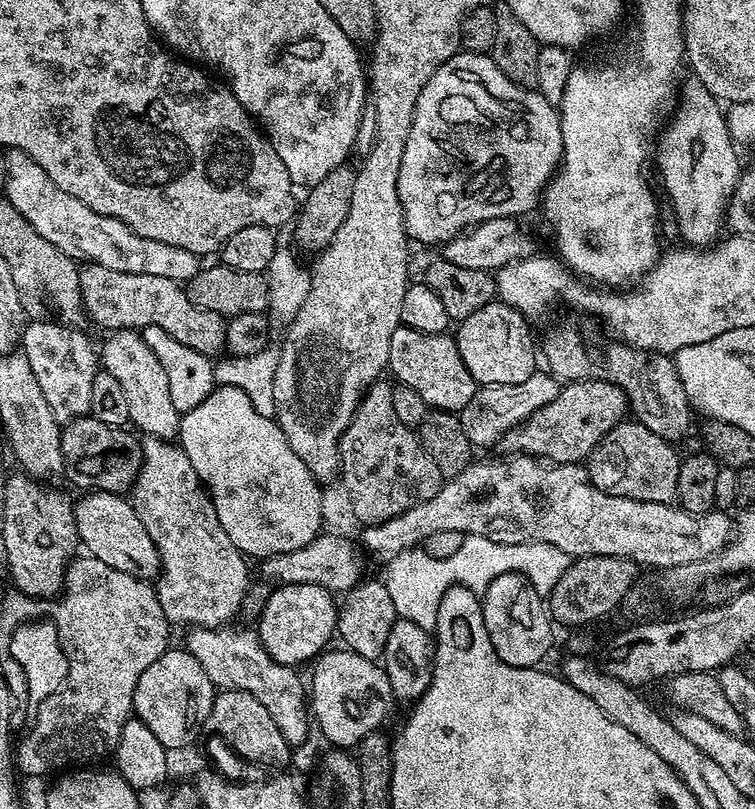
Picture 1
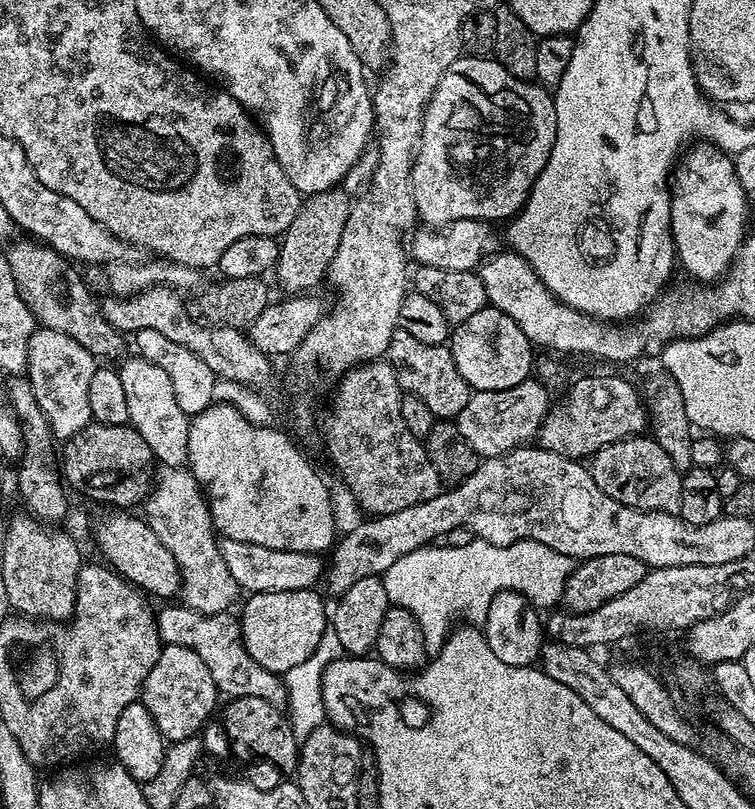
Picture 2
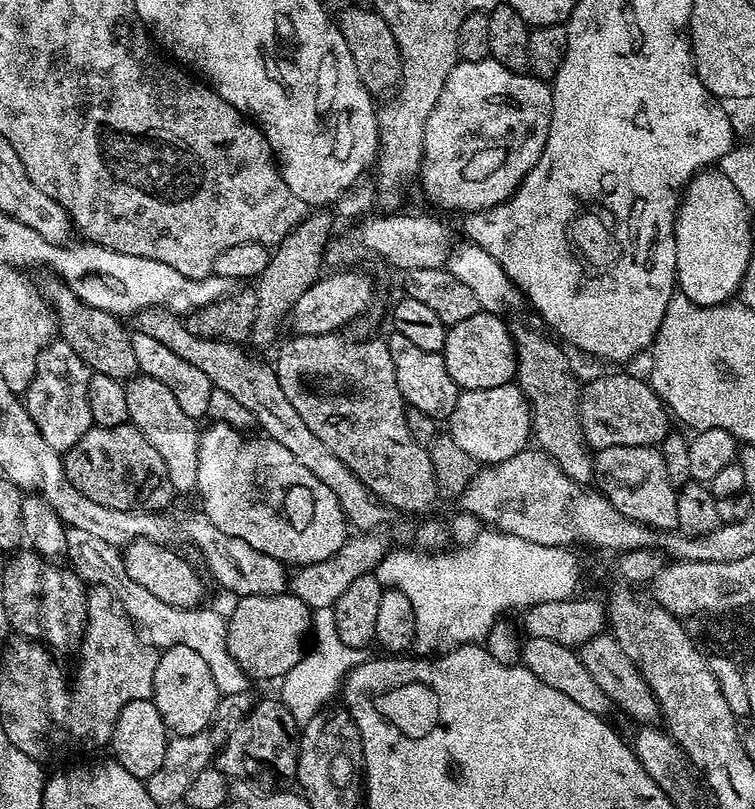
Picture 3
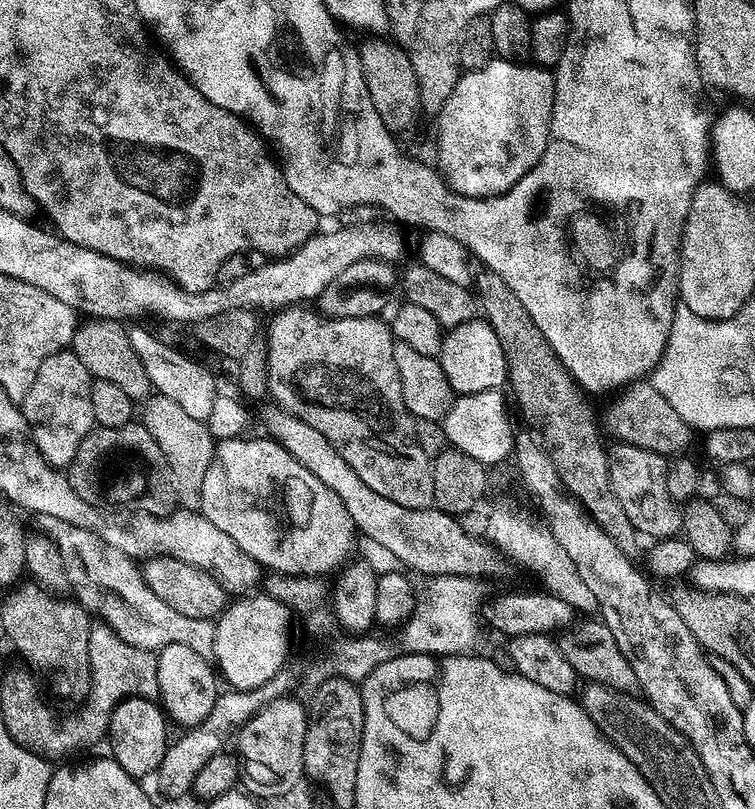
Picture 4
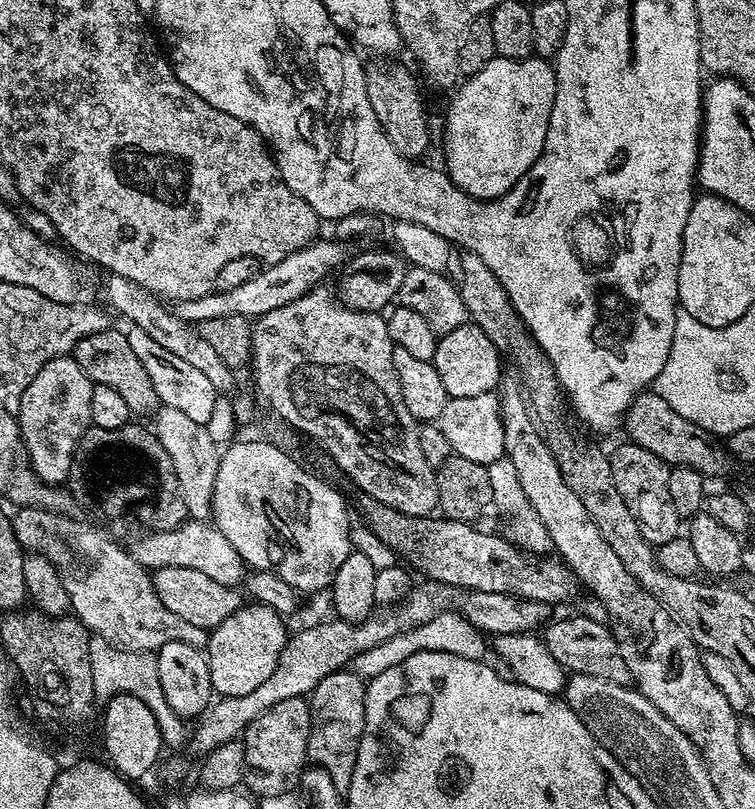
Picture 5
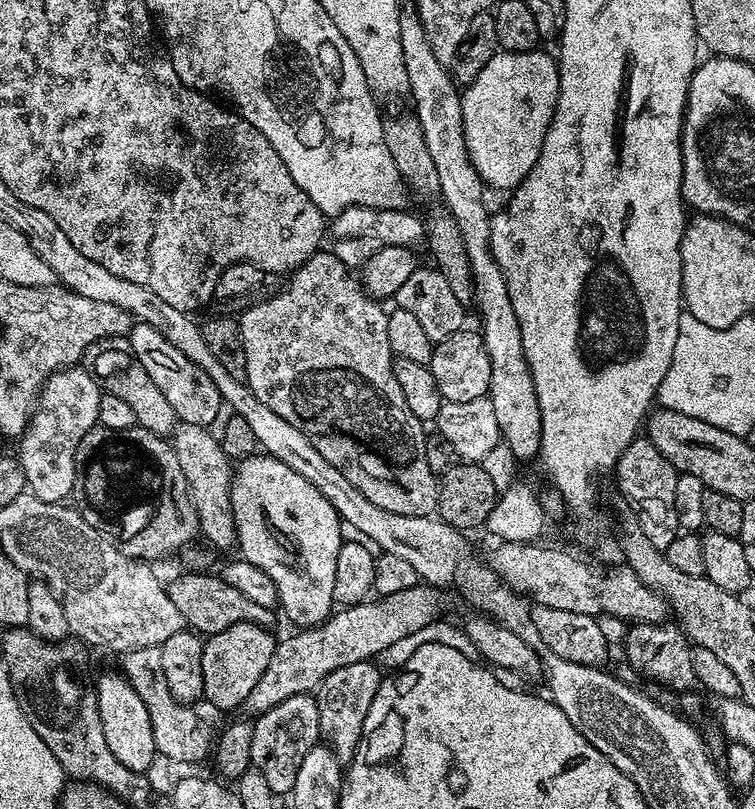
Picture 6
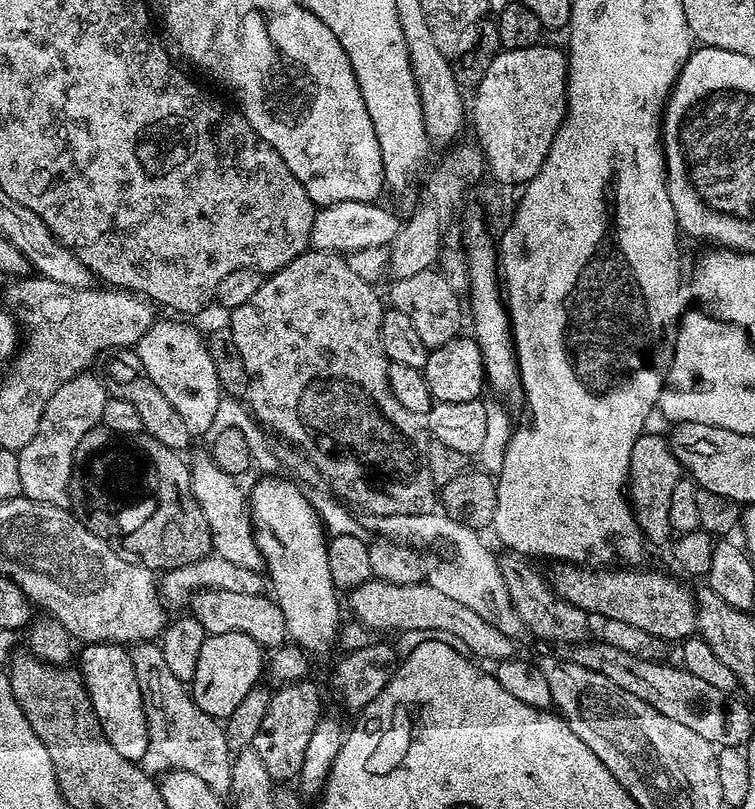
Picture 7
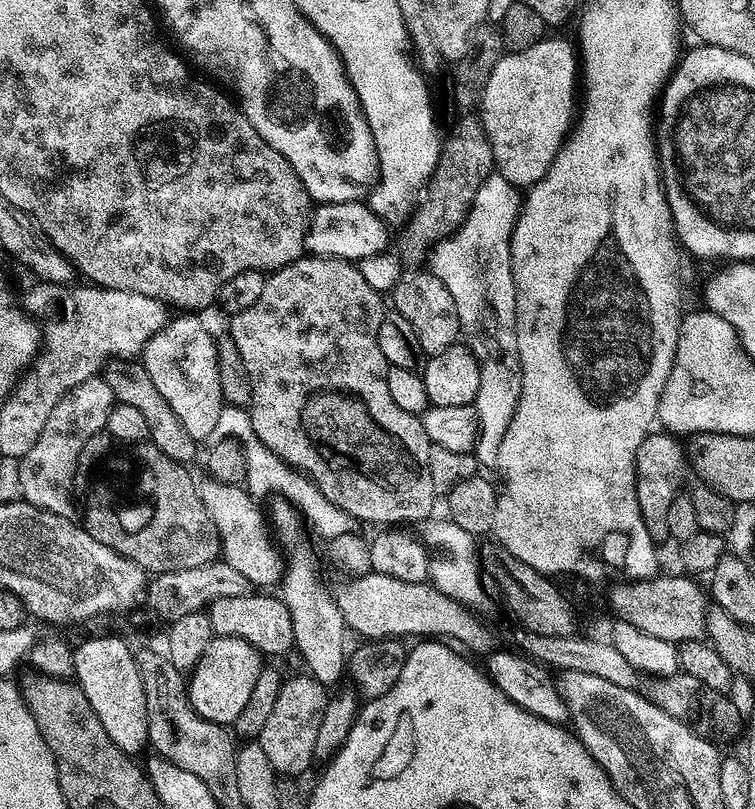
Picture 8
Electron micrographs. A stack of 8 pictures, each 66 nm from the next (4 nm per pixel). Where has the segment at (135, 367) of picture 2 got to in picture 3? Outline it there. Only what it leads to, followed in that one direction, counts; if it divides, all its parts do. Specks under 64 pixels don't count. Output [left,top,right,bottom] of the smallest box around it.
[124,374,201,493]

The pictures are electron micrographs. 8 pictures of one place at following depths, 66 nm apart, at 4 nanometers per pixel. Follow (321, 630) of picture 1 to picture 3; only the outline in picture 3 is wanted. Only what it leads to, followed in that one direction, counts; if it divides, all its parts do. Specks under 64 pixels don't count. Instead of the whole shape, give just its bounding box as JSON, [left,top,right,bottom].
[226,594,313,681]

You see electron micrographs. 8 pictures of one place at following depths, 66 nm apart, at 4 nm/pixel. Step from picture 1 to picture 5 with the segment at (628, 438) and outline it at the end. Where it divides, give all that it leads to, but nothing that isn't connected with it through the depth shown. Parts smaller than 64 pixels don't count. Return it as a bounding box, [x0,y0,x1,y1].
[610,442,682,545]

